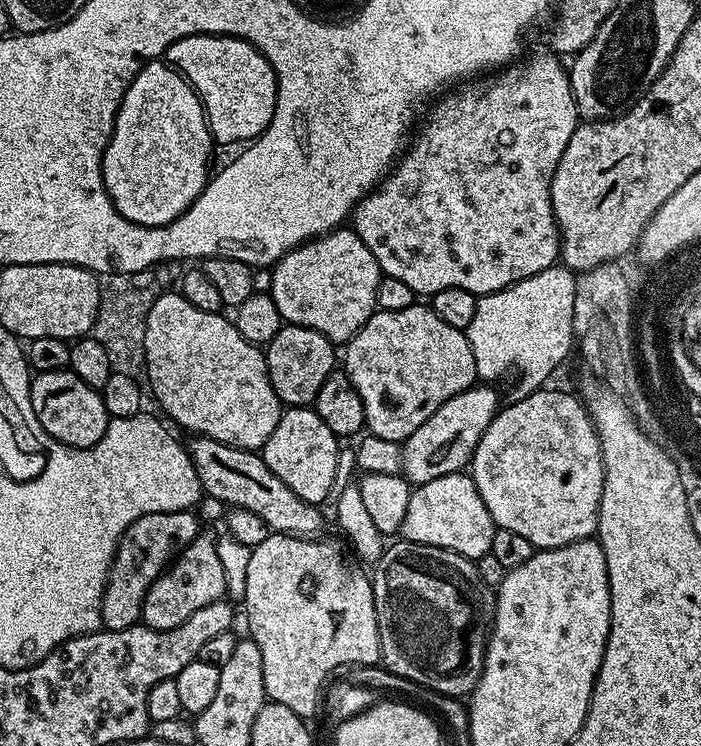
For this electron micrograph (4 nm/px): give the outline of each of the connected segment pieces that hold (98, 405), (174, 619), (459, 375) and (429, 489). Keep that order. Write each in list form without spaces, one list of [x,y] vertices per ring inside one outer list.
[[[68,368],[35,373],[30,386],[30,406],[34,406],[34,414],[45,437],[57,444],[69,444],[72,448],[94,446],[98,438],[106,434],[110,419],[99,391],[86,386],[86,382]]]
[[[198,535],[150,586],[144,599],[143,623],[150,628],[173,628],[186,622],[194,610],[202,610],[202,606],[210,606],[210,602],[221,599],[225,592],[226,574],[218,558],[216,536]]]
[[[417,302],[406,310],[393,312],[375,311],[372,317],[358,330],[358,334],[347,341],[345,352],[342,352],[342,368],[347,372],[354,390],[362,398],[364,422],[367,431],[378,438],[403,442],[442,406],[454,394],[464,392],[477,383],[476,363],[470,350],[467,335],[461,329],[449,326],[434,314],[431,306],[422,306]]]
[[[458,471],[412,488],[399,535],[415,544],[425,544],[444,554],[453,552],[456,556],[465,556],[468,562],[474,562],[492,551],[496,529],[471,475]]]

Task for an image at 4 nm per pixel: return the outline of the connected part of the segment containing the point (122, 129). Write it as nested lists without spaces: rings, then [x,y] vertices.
[[[149,63],[140,68],[127,88],[103,154],[102,174],[112,205],[128,221],[160,228],[203,195],[206,183],[200,178],[202,168],[192,162],[204,160],[206,148],[214,148],[214,141],[206,136],[210,130],[204,106],[196,106],[196,101],[178,72]]]

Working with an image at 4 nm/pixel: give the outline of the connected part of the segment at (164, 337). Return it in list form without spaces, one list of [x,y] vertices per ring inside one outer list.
[[[161,291],[146,318],[144,362],[148,384],[165,412],[163,415],[173,425],[181,424],[184,428],[193,428],[193,433],[213,436],[223,444],[249,450],[259,449],[274,434],[282,408],[274,390],[268,387],[268,368],[262,363],[261,349],[244,340],[236,331],[235,323],[230,322],[229,317],[227,320],[224,314],[206,314],[190,308],[179,291]]]

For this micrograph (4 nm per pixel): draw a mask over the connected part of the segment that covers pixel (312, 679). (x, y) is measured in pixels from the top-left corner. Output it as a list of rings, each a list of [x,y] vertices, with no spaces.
[[[272,532],[260,545],[253,547],[250,554],[250,566],[246,570],[246,590],[242,607],[248,615],[247,635],[262,650],[262,678],[264,679],[264,695],[271,703],[281,704],[294,714],[305,718],[311,718],[316,712],[316,707],[321,707],[322,693],[325,691],[324,683],[328,680],[328,675],[335,668],[344,668],[347,664],[377,664],[380,659],[380,635],[378,634],[378,618],[376,617],[376,607],[374,606],[374,594],[372,593],[372,581],[367,575],[355,572],[350,565],[344,561],[344,556],[340,553],[340,548],[332,540],[320,540],[324,538],[305,538],[303,536],[289,536],[283,532]]]

